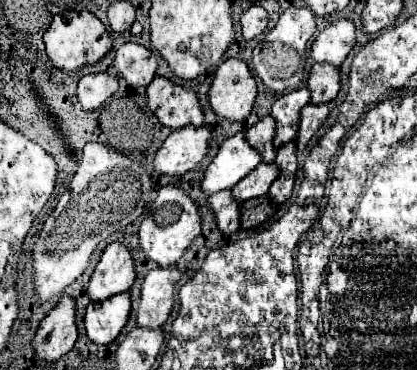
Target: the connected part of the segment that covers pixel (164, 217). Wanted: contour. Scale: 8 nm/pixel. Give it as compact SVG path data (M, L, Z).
M166 185L158 191L158 197L154 201L154 213L148 213L146 219L142 221L138 239L148 259L156 261L160 267L168 267L184 255L184 251L200 235L200 231L202 231L202 219L200 219L198 203L192 201L182 189L174 185Z

